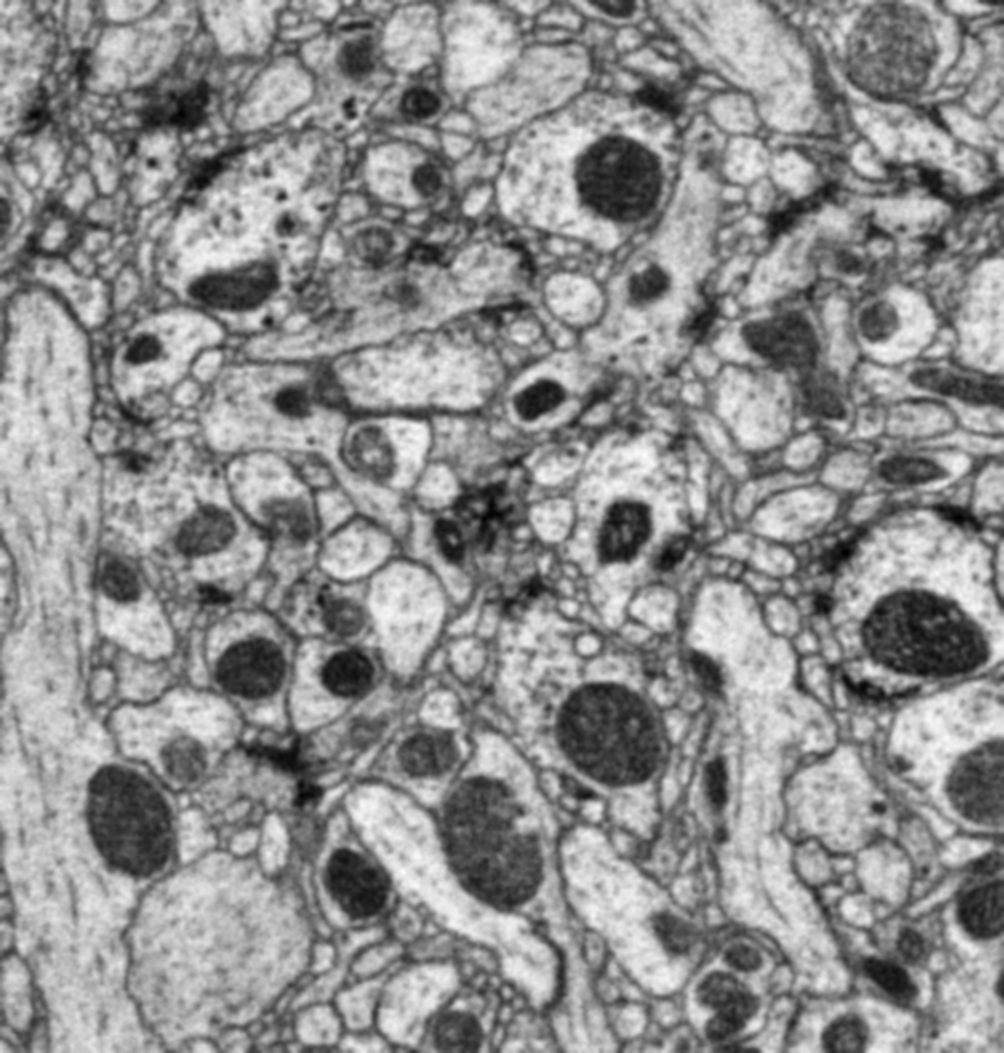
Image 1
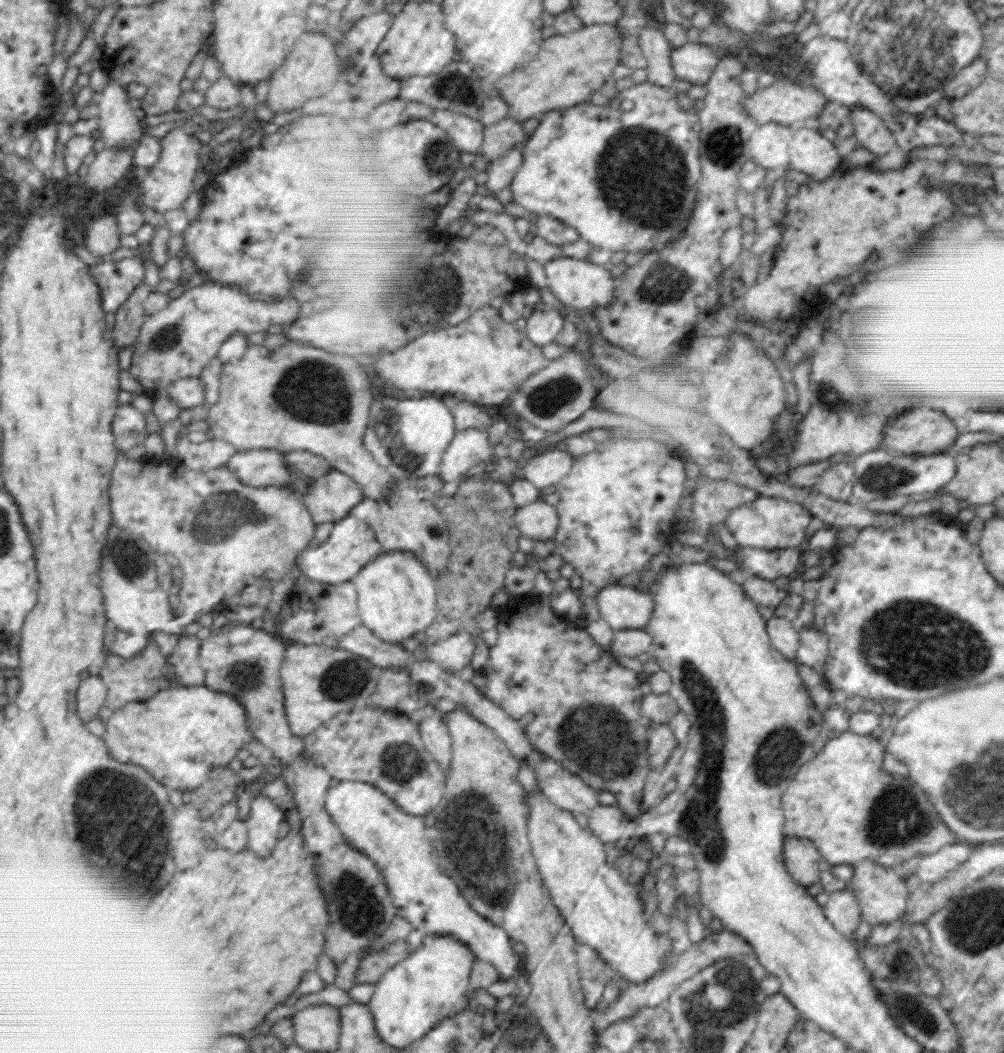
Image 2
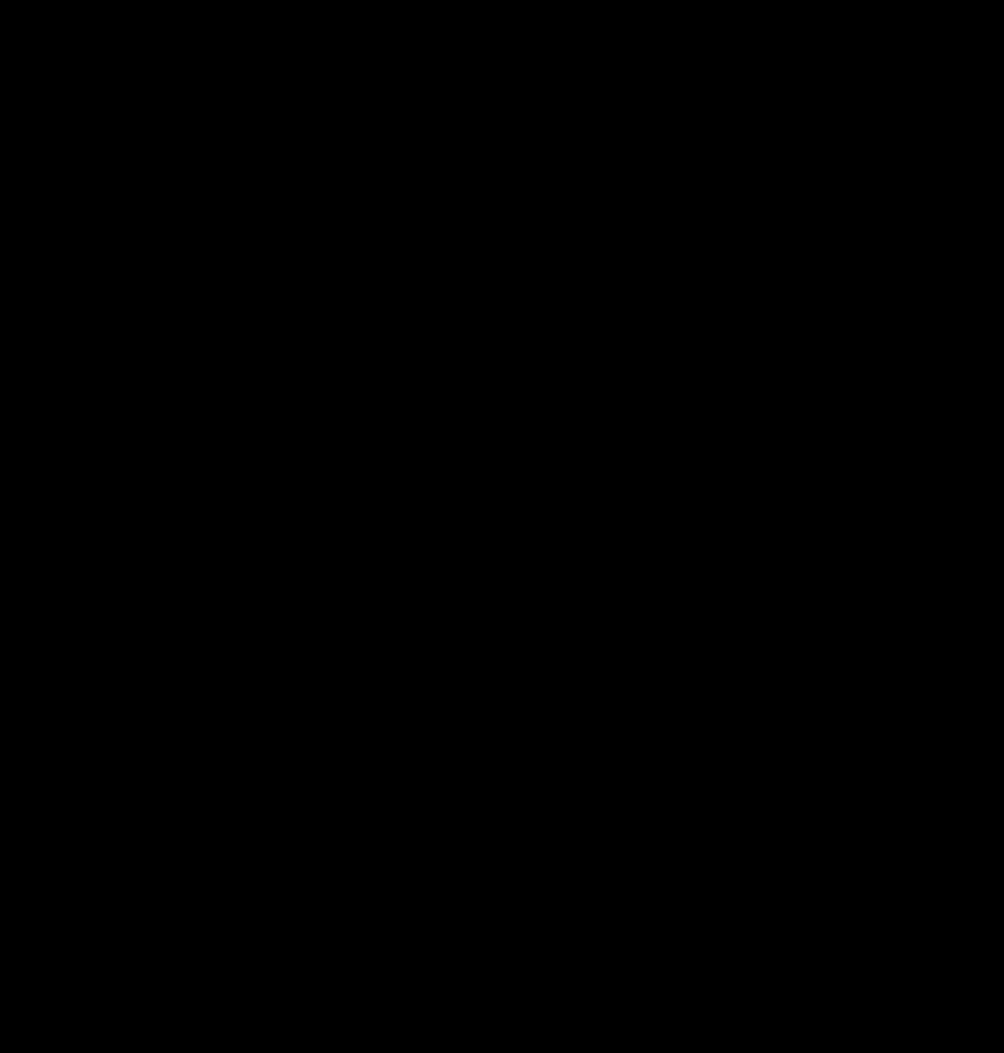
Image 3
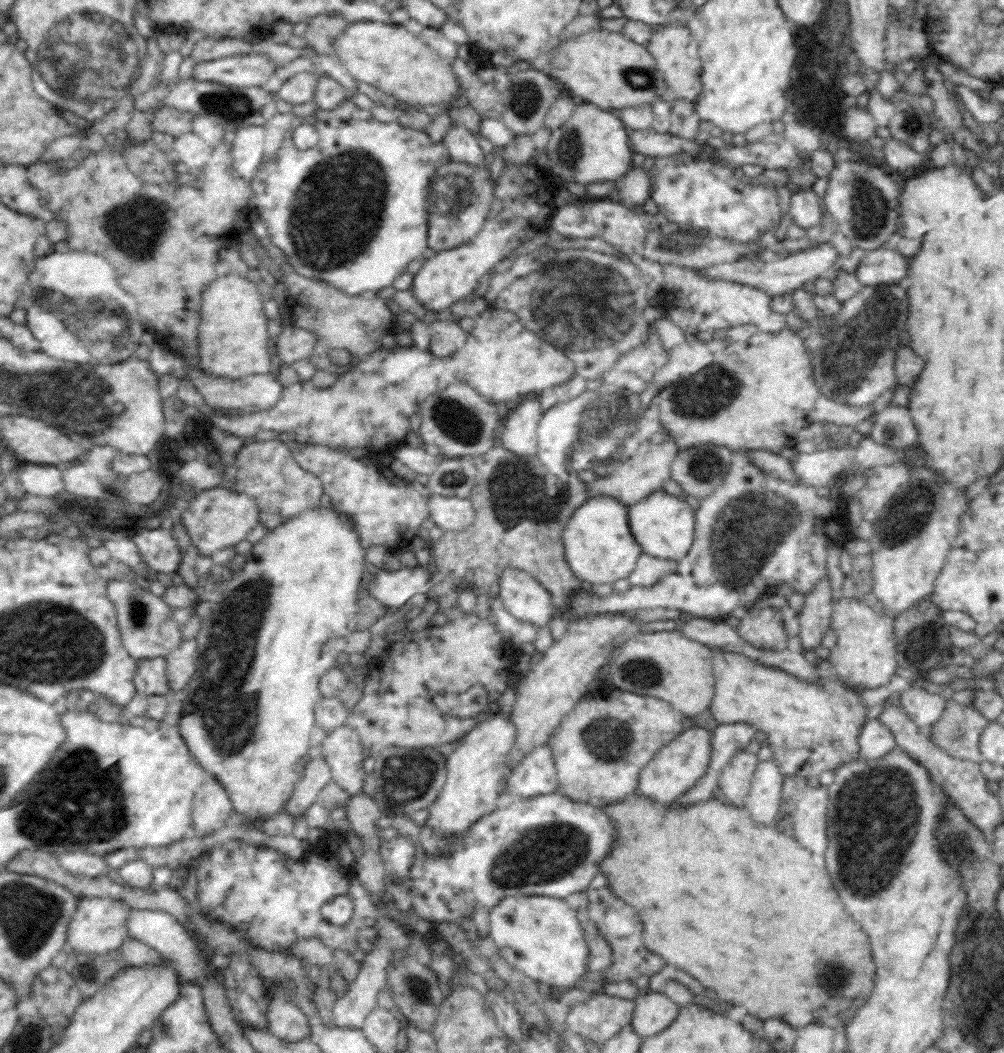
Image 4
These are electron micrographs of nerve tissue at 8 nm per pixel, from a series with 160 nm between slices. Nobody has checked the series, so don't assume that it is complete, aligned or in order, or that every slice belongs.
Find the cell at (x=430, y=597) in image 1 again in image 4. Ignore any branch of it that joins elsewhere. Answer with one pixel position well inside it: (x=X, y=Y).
(x=599, y=548)

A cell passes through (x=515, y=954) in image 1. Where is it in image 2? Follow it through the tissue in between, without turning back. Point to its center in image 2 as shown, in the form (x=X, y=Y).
(x=398, y=844)

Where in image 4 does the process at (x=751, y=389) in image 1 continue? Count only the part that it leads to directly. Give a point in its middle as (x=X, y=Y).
(x=234, y=338)

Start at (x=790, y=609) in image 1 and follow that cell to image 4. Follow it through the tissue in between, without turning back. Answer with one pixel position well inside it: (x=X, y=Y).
(x=182, y=663)

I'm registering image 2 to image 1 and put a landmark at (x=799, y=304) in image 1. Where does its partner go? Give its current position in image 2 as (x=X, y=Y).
(x=787, y=311)

